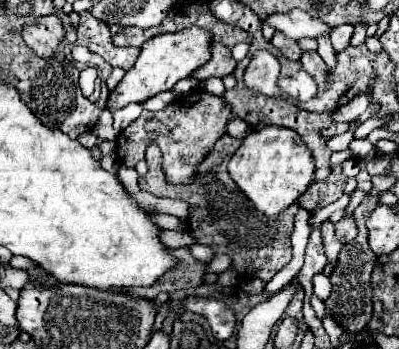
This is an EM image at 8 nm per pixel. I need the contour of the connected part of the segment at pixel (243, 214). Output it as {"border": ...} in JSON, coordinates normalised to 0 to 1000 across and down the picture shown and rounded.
{"border":[[[559,387],[529,444],[519,444],[519,484],[499,490],[489,524],[479,530],[429,530],[414,513],[404,484],[404,433],[388,410],[373,410],[373,490],[348,513],[348,542],[388,559],[388,564],[424,564],[424,570],[464,570],[479,587],[474,616],[474,662],[489,673],[494,696],[524,702],[539,725],[569,725],[584,742],[584,765],[609,794],[649,794],[659,805],[679,805],[679,794],[704,777],[729,748],[729,662],[734,628],[749,599],[744,582],[719,593],[694,622],[654,616],[634,582],[604,553],[604,542],[579,519],[569,496],[569,467],[579,444],[599,427],[604,398],[584,398],[579,387]]]}

